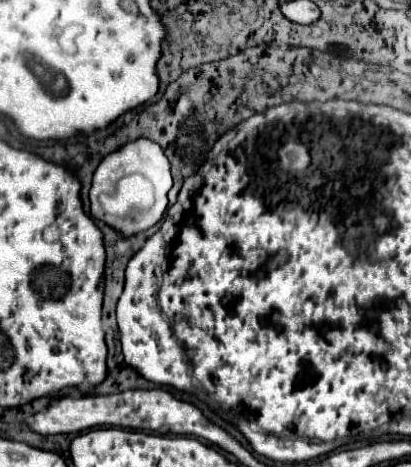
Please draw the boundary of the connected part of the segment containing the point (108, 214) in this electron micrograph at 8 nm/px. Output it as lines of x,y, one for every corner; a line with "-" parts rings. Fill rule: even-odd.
135,139
131,143
125,143
123,147
119,147
117,151
109,153
103,157
103,161
99,163
95,175
93,175
93,185
91,185
91,215
105,221
107,225
111,225
113,229
121,231
125,237
145,231
149,227
153,227
165,213
167,209
167,191
171,189
171,173
169,173
169,159
165,157
161,145
157,145
151,139
-
137,177
143,179
143,183
129,183
129,181
137,181

